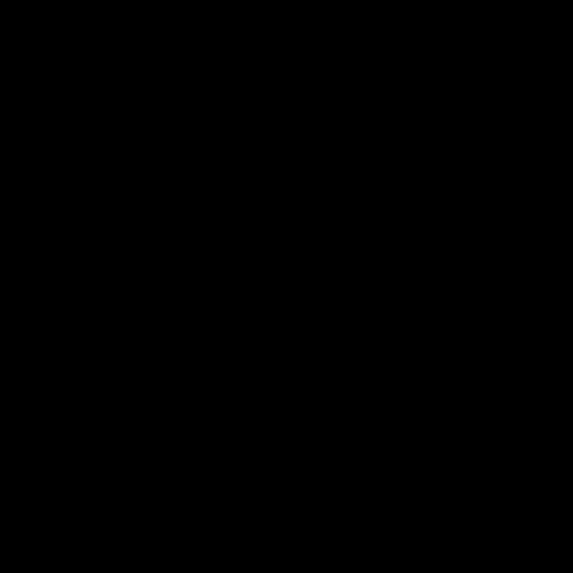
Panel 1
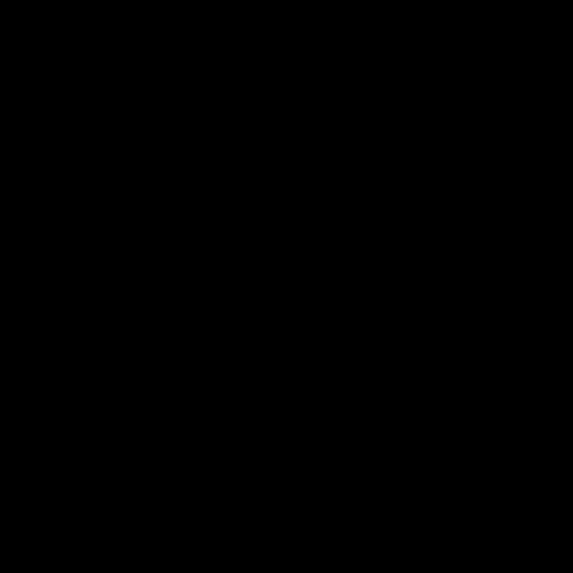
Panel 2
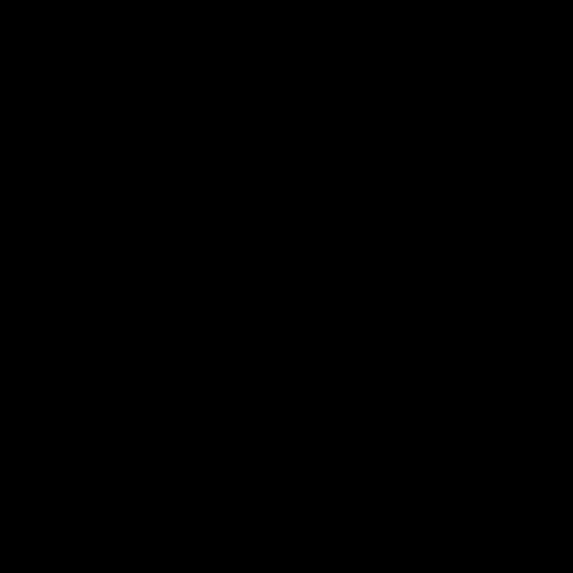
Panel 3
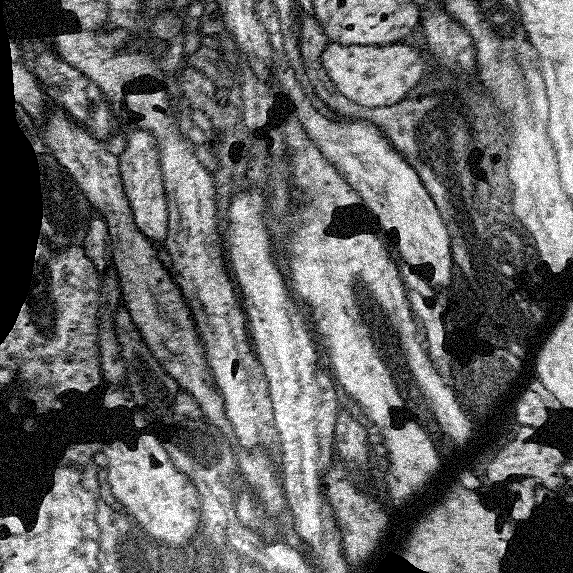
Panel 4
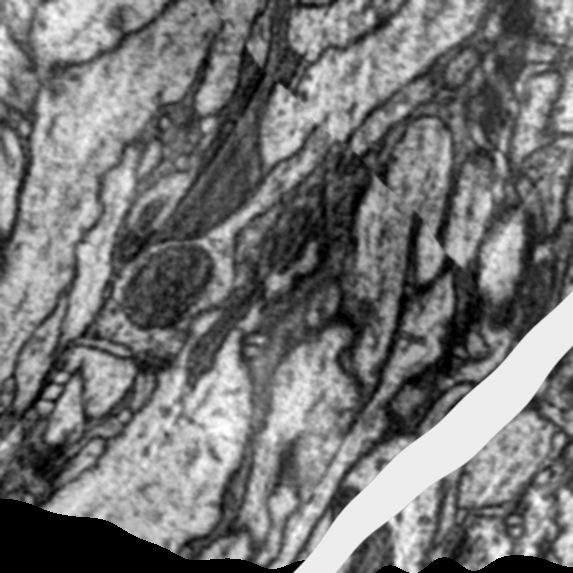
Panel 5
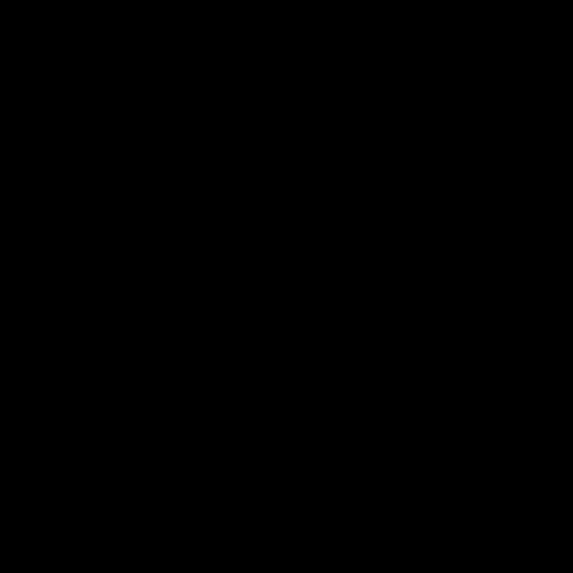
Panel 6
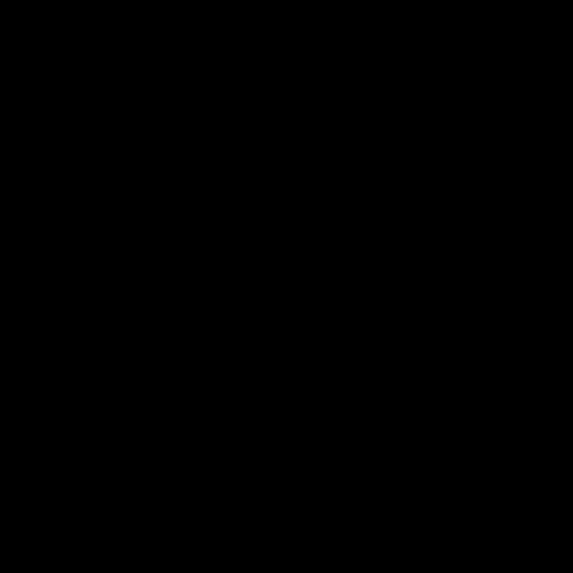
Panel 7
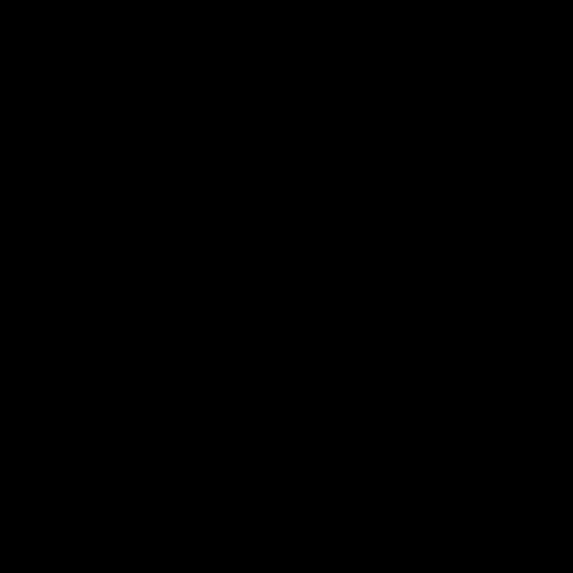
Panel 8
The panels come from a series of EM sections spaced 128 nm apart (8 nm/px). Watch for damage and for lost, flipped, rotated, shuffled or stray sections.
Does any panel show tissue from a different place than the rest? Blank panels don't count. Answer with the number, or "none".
none

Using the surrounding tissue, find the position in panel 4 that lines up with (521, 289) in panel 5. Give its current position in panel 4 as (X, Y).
(145, 320)

